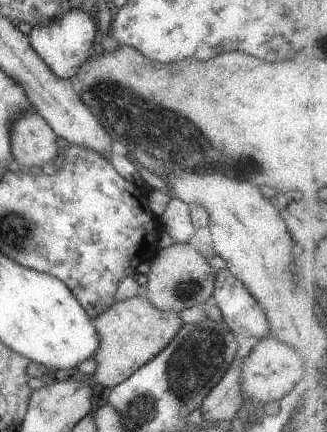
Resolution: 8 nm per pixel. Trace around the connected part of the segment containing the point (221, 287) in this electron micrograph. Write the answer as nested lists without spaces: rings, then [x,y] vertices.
[[[225,269],[216,270],[213,280],[213,294],[210,302],[221,312],[221,320],[233,334],[261,339],[269,334],[269,324],[264,309]]]

